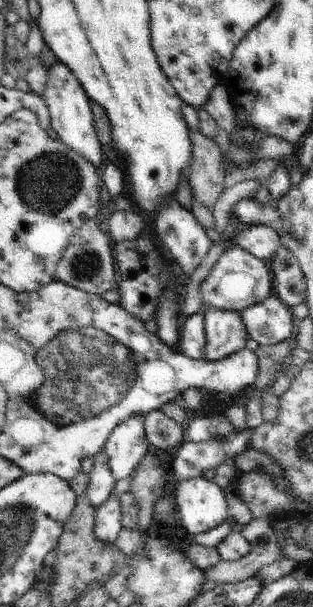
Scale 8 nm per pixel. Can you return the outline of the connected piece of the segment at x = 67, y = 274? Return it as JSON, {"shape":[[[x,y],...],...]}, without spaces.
{"shape":[[[97,219],[86,220],[85,224],[70,236],[70,242],[62,252],[62,258],[54,272],[54,279],[92,295],[116,291],[118,271],[113,250],[114,243],[111,237],[100,230]]]}

